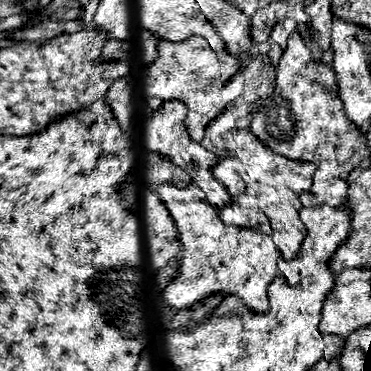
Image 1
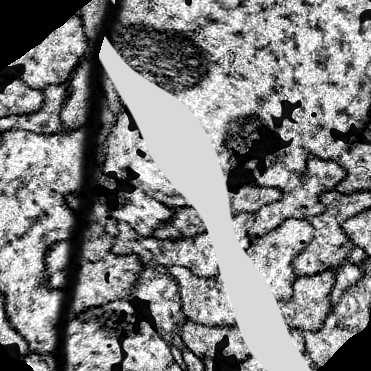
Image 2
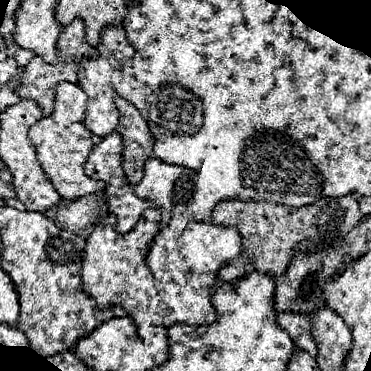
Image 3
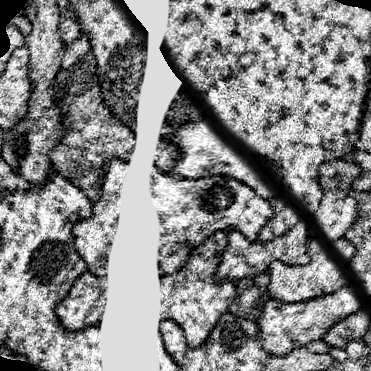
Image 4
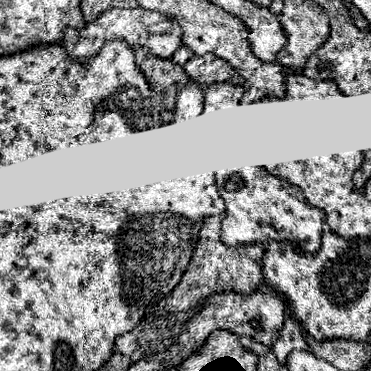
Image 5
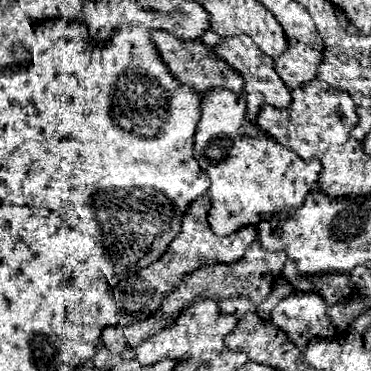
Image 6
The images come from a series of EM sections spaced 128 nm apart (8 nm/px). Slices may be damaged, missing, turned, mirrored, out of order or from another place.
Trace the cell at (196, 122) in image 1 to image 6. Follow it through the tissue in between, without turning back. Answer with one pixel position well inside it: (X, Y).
(236, 11)

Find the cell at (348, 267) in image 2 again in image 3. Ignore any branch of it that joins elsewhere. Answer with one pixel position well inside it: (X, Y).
(6, 96)

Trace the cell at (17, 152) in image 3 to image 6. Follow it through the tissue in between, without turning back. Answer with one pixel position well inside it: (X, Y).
(305, 42)

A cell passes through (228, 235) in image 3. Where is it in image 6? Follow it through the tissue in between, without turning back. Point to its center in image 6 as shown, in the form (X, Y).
(252, 178)

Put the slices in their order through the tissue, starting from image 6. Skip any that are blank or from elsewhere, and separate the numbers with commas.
6, 5, 4, 3, 2, 1

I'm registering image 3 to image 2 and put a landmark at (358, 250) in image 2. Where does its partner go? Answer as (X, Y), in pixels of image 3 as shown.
(43, 55)

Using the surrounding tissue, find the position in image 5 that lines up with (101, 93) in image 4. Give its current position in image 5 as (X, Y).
(162, 303)

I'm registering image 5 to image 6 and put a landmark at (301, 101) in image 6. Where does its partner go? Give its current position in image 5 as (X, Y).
(300, 86)

